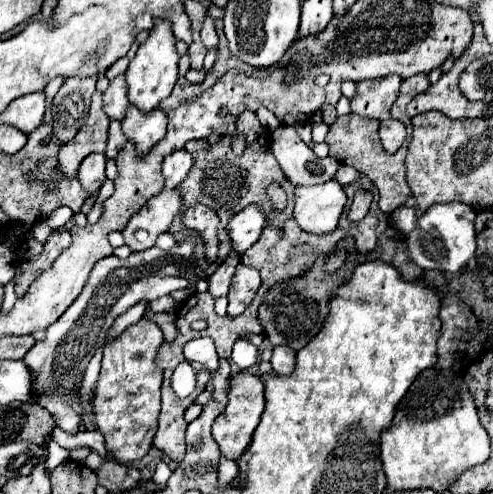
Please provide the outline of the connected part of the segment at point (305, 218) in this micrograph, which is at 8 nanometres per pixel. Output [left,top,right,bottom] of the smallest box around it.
[293,180,345,234]

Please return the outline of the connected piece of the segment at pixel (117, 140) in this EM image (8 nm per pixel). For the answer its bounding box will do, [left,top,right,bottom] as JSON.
[105,122,125,160]

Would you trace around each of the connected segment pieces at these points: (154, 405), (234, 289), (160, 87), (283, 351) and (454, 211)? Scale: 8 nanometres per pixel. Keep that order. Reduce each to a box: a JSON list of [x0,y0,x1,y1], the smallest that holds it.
[[93,320,163,462],[227,264,261,316],[125,20,179,112],[271,344,295,374],[407,202,477,272]]

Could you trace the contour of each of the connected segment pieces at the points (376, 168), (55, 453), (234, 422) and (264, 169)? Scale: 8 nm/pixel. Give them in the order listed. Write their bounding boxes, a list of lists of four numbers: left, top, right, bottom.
[[325,114,411,214],[45,442,69,476],[213,370,265,460],[177,110,293,266]]

